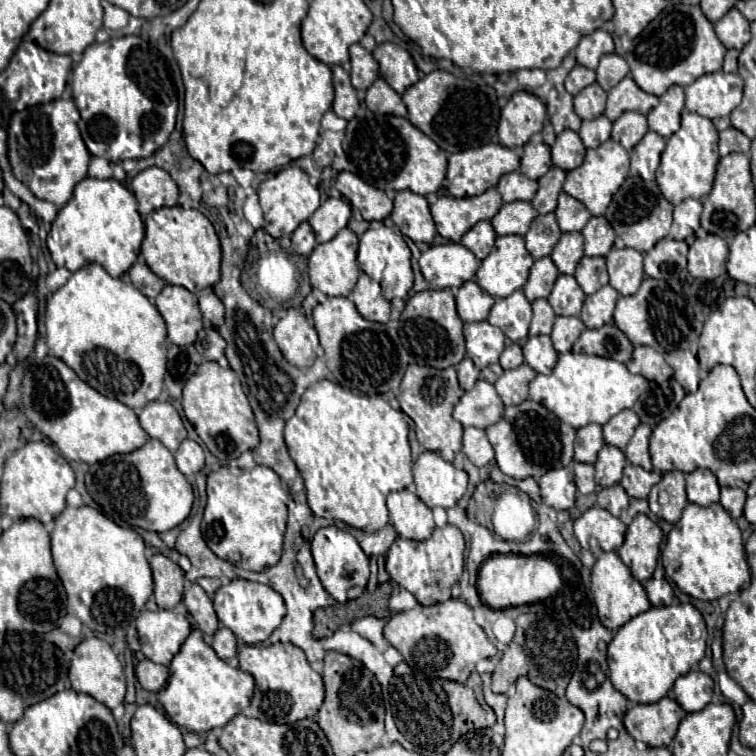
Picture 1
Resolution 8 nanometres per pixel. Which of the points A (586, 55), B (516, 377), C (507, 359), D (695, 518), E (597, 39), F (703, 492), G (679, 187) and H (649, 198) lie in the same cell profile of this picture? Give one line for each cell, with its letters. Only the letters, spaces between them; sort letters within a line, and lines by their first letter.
A E
B
C
D
F
G
H

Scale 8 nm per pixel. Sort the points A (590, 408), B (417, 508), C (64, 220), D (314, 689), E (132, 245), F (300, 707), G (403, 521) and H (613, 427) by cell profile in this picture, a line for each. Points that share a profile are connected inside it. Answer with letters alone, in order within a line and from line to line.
A
B G
C E
D F
H

